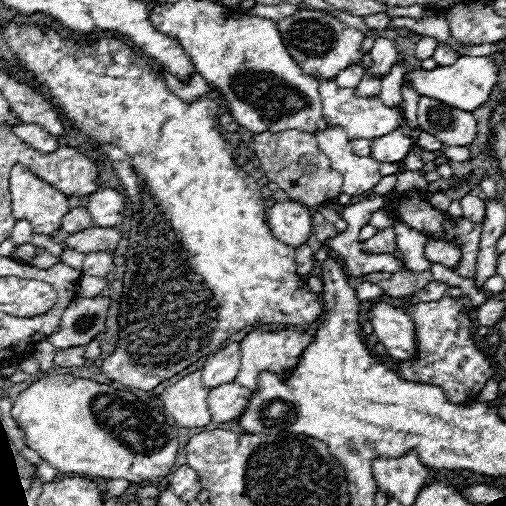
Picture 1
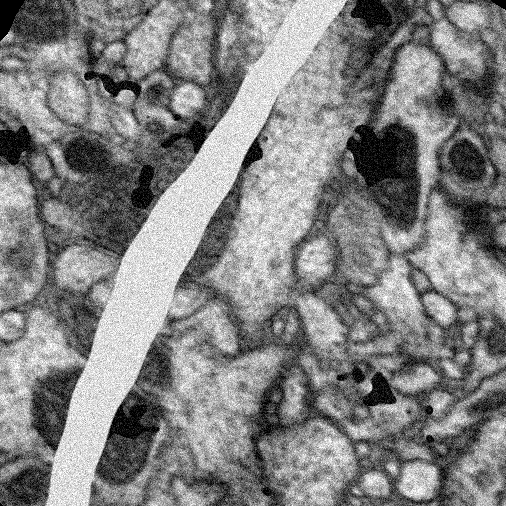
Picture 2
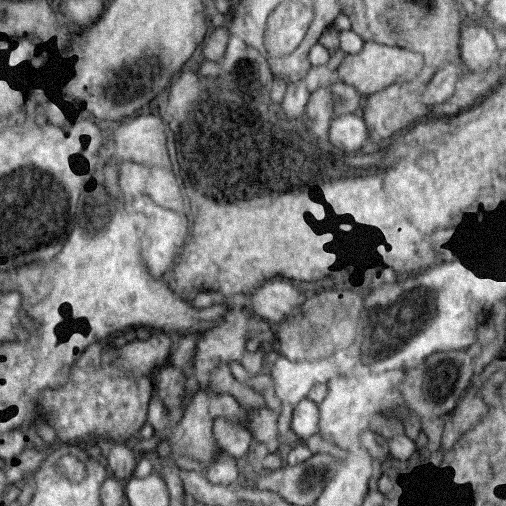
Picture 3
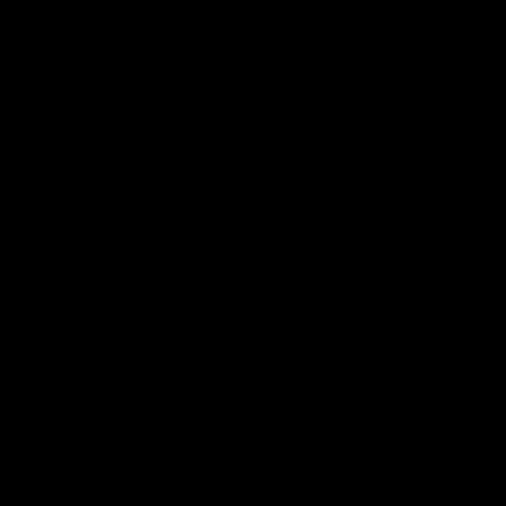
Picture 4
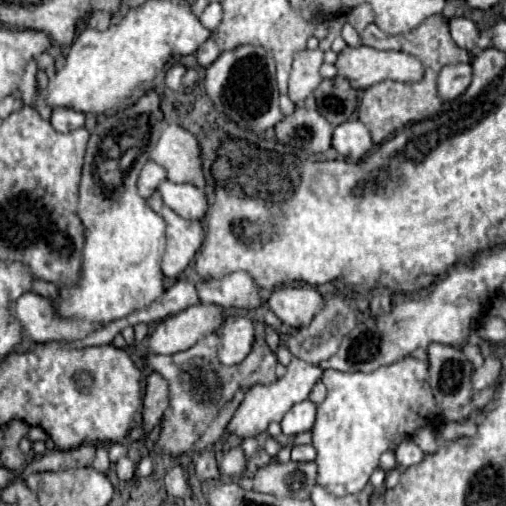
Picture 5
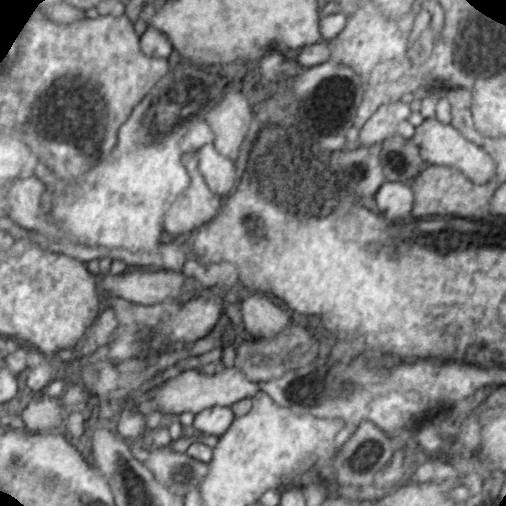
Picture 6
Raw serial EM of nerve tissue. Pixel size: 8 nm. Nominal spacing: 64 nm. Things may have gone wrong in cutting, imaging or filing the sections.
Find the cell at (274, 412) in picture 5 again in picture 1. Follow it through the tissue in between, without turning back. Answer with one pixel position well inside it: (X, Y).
(359, 175)

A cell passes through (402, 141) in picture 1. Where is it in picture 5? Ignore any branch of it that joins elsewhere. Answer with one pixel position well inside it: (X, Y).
(300, 419)

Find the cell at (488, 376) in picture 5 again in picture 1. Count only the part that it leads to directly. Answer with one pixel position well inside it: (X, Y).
(360, 6)

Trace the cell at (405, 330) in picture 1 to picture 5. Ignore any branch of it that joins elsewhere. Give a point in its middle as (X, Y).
(181, 332)

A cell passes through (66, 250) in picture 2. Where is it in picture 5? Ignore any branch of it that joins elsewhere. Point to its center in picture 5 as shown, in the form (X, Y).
(178, 151)

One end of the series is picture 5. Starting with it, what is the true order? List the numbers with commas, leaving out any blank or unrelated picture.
5, 6, 2, 3, 1

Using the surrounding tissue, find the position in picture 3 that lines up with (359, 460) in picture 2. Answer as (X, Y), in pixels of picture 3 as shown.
(133, 435)

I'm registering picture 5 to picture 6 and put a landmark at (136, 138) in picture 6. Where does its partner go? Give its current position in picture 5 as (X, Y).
(95, 209)

